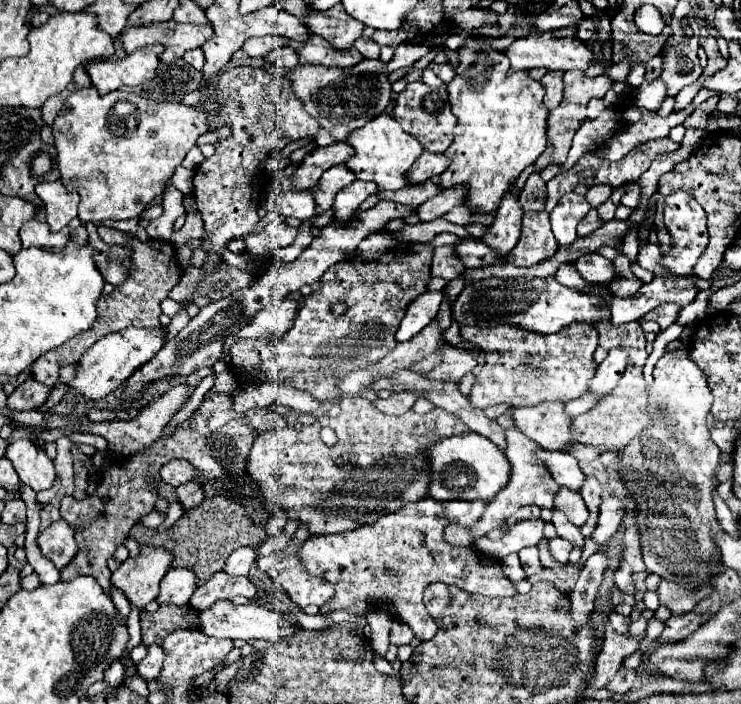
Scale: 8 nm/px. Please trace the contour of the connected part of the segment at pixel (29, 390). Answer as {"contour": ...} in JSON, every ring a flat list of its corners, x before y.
{"contour":[[28,379,20,387,16,387,12,395,8,395,8,405,10,409,16,409,16,411,36,409,46,401,48,393,50,393,50,387,40,385,36,379]]}

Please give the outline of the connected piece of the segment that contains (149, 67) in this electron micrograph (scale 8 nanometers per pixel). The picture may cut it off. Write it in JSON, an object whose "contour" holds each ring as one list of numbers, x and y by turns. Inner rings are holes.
{"contour":[[148,45,136,49,118,61,90,61,86,63,86,73,92,81,92,87,106,95,108,91,116,91,124,85,136,87,150,81,158,67,158,55,162,53,162,45]]}

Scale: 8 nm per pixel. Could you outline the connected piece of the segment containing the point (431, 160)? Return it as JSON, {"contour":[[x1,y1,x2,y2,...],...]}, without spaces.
{"contour":[[422,153,422,157,414,163,414,167,410,169,410,173,406,173,408,183,410,185,418,185,428,181,434,175,440,175,450,161,446,161,444,155,436,155,436,153]]}

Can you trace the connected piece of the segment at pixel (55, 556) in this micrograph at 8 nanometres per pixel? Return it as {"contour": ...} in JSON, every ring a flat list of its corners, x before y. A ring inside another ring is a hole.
{"contour":[[64,519,52,523,38,535,38,547,42,555,48,557,58,569,66,567,78,553,74,529]]}

